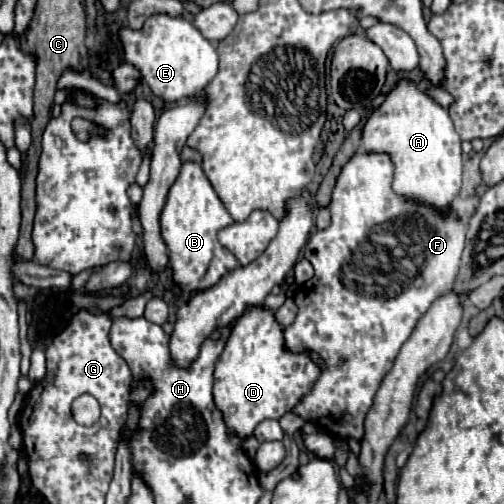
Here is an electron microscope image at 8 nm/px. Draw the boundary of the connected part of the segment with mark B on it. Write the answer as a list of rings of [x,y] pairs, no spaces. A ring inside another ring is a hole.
[[[183,161],[179,177],[171,185],[167,193],[165,207],[159,217],[161,223],[161,237],[169,249],[169,265],[173,269],[173,279],[183,291],[201,291],[213,287],[223,273],[227,273],[231,265],[229,251],[219,245],[217,231],[231,225],[233,219],[223,207],[221,199],[213,191],[209,179],[205,177],[201,163],[195,161]],[[215,261],[219,261],[219,273],[207,271],[209,267],[215,267]]]

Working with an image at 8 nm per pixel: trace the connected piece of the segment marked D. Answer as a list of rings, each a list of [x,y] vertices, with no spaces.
[[[251,305],[233,323],[225,349],[217,359],[213,397],[227,427],[239,437],[247,437],[253,435],[253,429],[261,421],[281,419],[293,411],[319,375],[321,369],[307,353],[291,353],[285,347],[283,327],[277,323],[275,313],[265,305]]]

